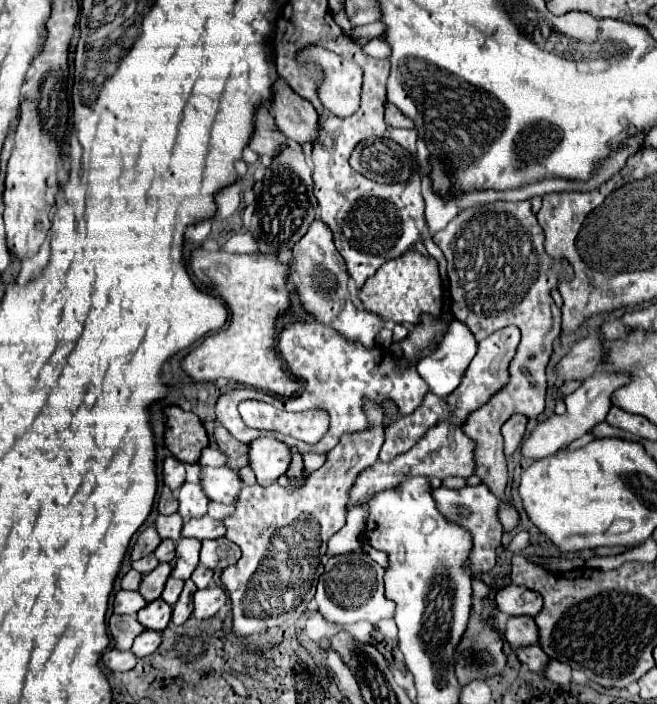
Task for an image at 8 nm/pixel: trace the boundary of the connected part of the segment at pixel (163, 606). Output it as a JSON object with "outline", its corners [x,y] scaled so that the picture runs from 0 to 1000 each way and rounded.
{"outline":[[[236,851],[230,857],[224,857],[215,868],[209,868],[209,882],[221,891],[221,893],[251,893],[257,885],[257,859],[248,851]]]}

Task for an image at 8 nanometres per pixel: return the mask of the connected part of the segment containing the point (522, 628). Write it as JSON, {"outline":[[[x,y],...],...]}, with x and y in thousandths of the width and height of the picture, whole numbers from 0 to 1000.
{"outline":[[[778,876],[769,891],[769,908],[781,922],[820,913],[820,891],[811,876]]]}

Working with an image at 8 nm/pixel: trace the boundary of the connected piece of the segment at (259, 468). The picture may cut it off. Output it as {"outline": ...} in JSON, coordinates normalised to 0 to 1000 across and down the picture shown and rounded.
{"outline":[[[394,621],[379,632],[379,663],[385,666],[394,689],[412,689],[422,678],[434,675],[434,666],[443,655],[440,635],[419,621]]]}

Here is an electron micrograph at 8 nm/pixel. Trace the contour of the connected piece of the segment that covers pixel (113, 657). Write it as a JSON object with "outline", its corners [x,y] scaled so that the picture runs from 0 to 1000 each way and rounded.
{"outline":[[[160,925],[157,928],[157,945],[169,953],[196,953],[209,942],[209,933],[199,925]]]}

